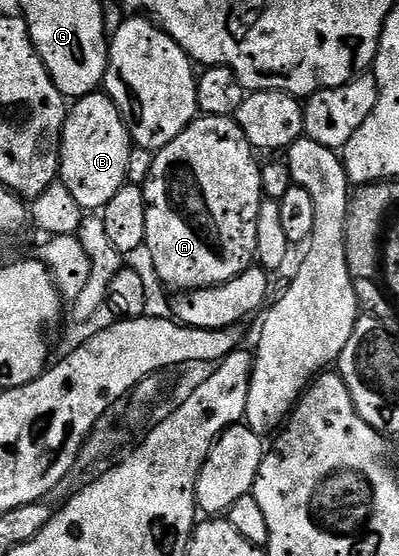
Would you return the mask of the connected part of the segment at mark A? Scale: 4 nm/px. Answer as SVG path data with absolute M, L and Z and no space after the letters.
M198 115L192 124L188 124L178 136L173 139L166 148L160 149L154 155L153 165L149 171L149 177L145 179L143 191L145 193L145 209L147 210L147 234L143 245L144 251L149 251L153 259L153 268L157 276L165 284L177 288L173 290L192 290L194 288L214 288L217 284L225 284L231 278L240 276L254 263L257 247L255 246L255 230L259 218L259 206L263 199L261 191L262 165L257 164L255 149L247 142L241 127L237 125L236 119L228 116L206 116Z

